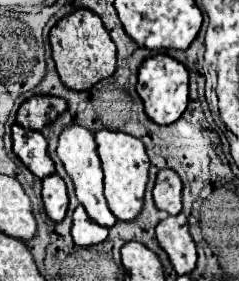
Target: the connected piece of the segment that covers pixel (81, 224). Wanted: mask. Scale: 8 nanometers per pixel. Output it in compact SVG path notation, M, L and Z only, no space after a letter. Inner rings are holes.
M78 205L74 209L74 223L72 223L72 239L76 245L80 247L90 247L90 245L98 245L108 237L108 227L96 225L96 221L92 221L88 217L88 213L84 211L82 205Z

